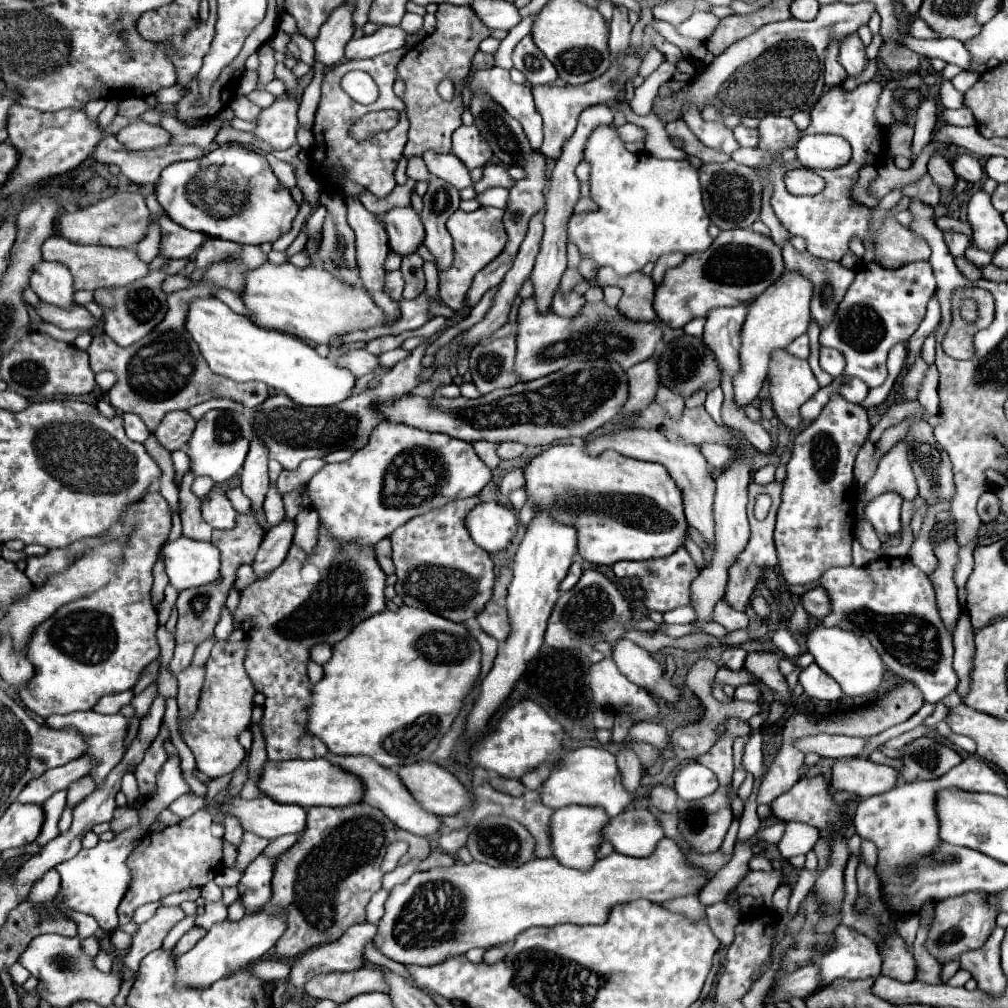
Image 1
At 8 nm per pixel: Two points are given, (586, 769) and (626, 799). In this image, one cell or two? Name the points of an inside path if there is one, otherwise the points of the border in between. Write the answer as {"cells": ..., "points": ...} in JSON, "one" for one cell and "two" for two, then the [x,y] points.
{"cells":"one","points":[[602,787]]}

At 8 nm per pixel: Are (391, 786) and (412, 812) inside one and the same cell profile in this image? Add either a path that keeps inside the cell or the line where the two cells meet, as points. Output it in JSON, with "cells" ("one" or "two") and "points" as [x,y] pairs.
{"cells":"one","points":[[397,801]]}

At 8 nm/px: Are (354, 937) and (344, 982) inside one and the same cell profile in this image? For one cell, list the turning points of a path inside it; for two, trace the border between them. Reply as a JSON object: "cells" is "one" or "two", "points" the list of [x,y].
{"cells":"two","points":[[309,999],[307,994],[305,994],[305,986],[314,977],[326,973],[351,971],[366,965]]}

